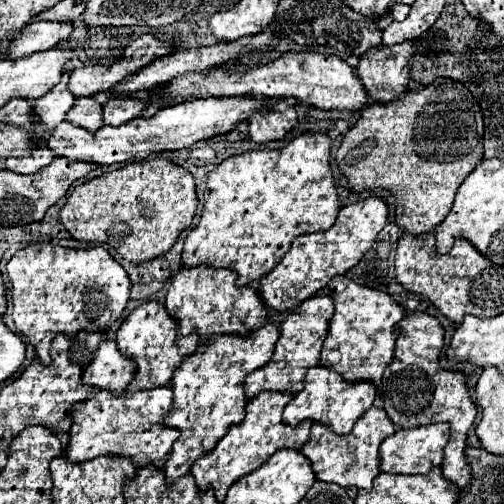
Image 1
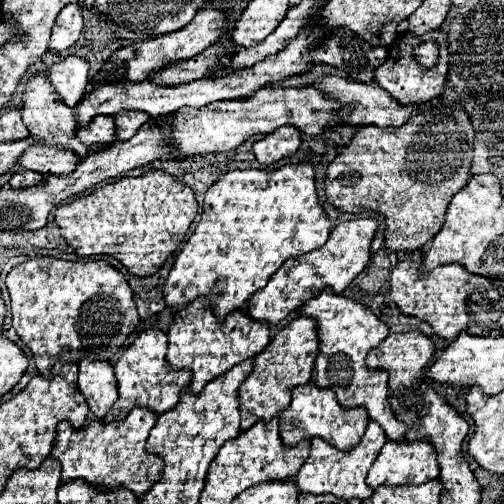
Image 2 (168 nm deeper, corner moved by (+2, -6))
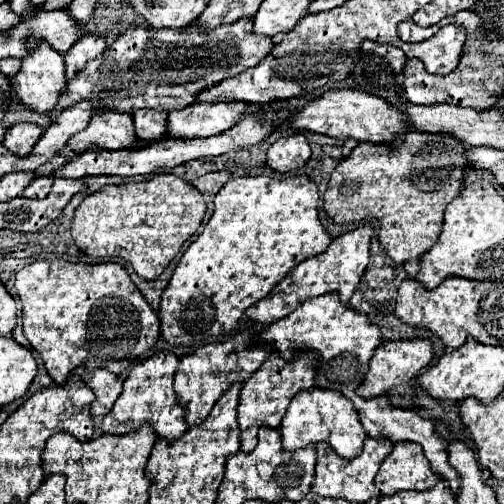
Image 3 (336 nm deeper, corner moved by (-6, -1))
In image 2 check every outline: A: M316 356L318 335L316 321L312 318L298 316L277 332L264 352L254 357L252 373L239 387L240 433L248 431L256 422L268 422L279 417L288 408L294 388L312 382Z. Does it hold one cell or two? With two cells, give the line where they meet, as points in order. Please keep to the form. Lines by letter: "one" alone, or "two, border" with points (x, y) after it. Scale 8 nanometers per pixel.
A: one

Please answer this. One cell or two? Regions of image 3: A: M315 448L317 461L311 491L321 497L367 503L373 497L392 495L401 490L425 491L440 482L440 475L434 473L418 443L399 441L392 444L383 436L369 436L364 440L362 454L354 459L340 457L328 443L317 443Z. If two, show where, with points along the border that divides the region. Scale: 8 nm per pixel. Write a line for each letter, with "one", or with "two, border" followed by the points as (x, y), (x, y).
A: two, border (393, 444), (391, 451), (379, 464), (373, 478), (373, 483), (381, 494)

